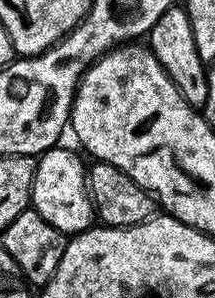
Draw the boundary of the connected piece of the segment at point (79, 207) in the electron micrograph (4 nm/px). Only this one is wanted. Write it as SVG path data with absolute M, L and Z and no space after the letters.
M55 147L37 158L34 182L30 188L30 205L43 219L48 219L56 231L64 235L83 233L95 224L94 202L86 188L87 166L70 149Z

